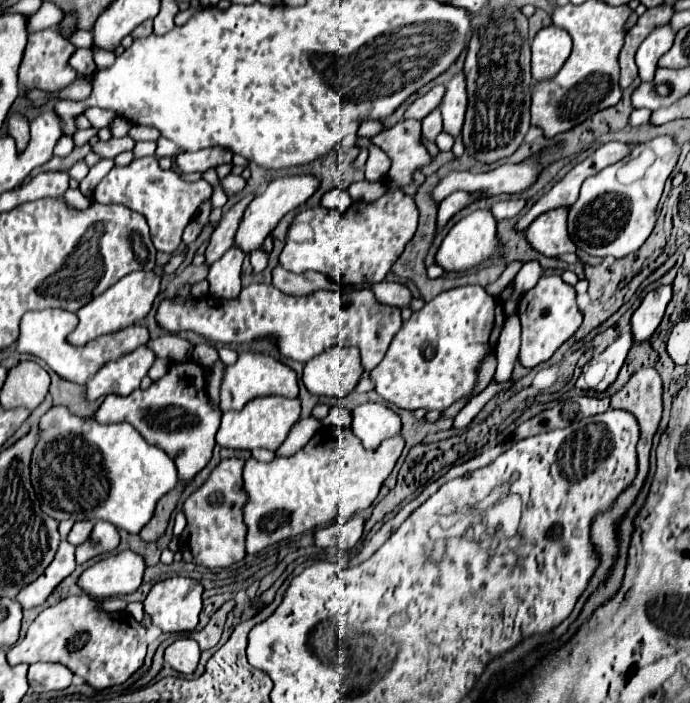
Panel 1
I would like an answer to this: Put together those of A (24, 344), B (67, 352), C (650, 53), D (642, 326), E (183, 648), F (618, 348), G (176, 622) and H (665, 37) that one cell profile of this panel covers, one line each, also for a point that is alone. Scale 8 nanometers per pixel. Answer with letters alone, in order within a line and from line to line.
A B
C H
D
E
F
G

